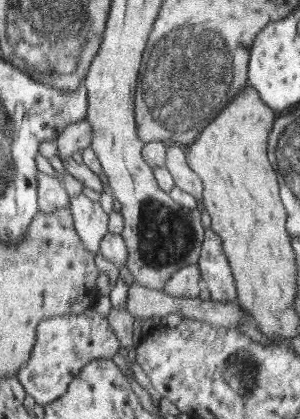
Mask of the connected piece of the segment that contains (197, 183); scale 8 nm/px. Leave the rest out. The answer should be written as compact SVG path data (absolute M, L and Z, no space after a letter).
M168 146L165 167L170 171L178 188L191 194L198 202L203 199L203 180L188 162L185 147Z

